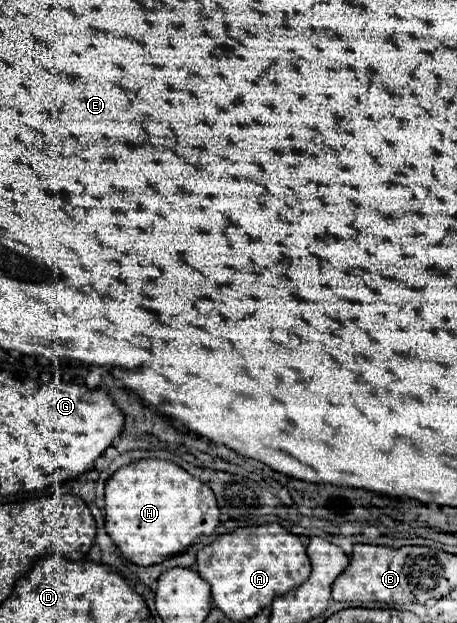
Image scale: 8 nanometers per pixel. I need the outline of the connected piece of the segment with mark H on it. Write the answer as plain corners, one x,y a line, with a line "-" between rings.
140,460
132,462
106,482
106,506
104,506
104,520
106,532
120,548
120,552
138,566
152,566
164,562
168,556
184,554
192,544
196,544
198,536
214,534
214,528
220,524
220,510
214,498
214,492
202,480
194,478
186,470
182,470
174,462
164,460

